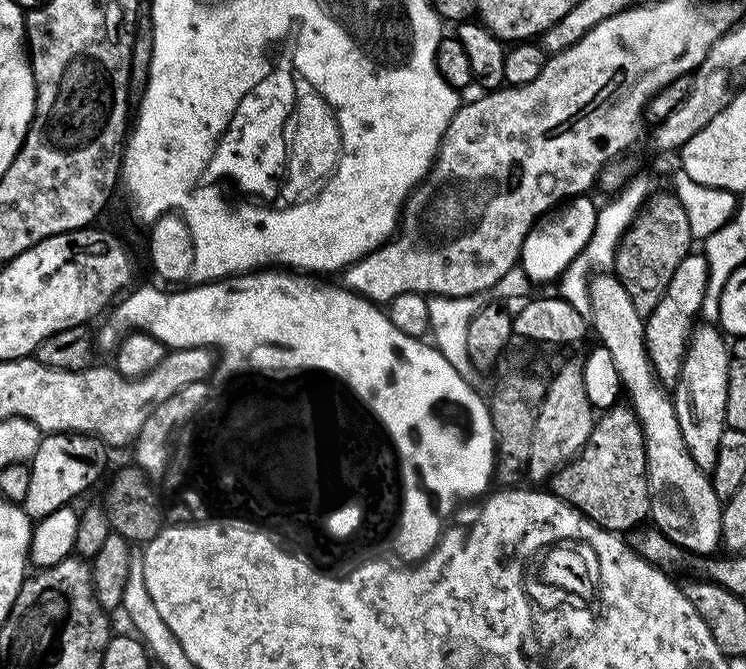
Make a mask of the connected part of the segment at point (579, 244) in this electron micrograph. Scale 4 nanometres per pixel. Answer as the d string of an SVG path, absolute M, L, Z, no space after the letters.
M591 195L573 196L557 204L550 212L544 213L535 226L526 234L520 251L519 267L524 269L529 281L536 282L540 272L548 272L552 280L559 281L572 265L579 261L584 247L590 242L596 226L598 204L592 201Z

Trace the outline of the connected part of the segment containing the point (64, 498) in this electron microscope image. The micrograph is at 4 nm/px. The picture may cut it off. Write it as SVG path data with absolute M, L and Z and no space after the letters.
M49 432L41 435L40 445L30 461L30 486L23 502L24 513L33 521L41 520L54 510L69 507L75 496L80 496L100 475L108 464L104 441L86 432Z

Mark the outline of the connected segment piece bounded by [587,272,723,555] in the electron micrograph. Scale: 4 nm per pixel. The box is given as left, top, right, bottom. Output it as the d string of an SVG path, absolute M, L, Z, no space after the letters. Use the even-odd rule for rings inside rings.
M610 272L595 273L588 282L587 298L588 314L593 333L601 339L601 347L610 352L614 370L618 371L621 387L629 396L628 402L633 412L639 418L643 428L644 445L646 446L647 482L650 494L651 523L671 541L693 555L713 555L721 545L721 510L723 503L716 496L711 477L690 457L686 450L685 438L678 424L676 407L673 399L656 379L652 364L649 362L648 351L645 348L645 319L637 312L636 304L632 303L625 287L617 277Z

